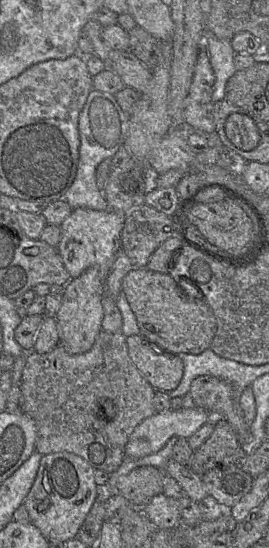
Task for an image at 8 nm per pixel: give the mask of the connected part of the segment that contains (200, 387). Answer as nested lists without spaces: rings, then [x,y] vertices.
[[[203,375],[192,381],[189,394],[197,407],[220,413],[233,427],[243,445],[249,438],[250,425],[245,421],[240,406],[242,392],[228,381]]]

